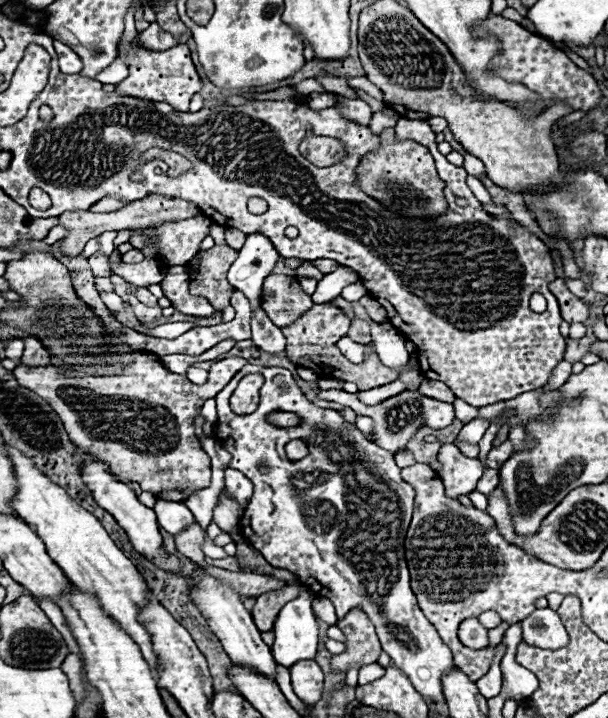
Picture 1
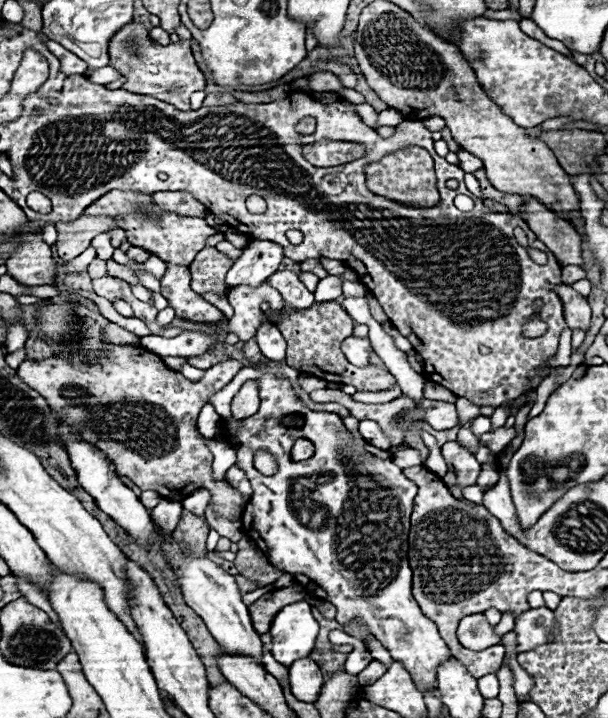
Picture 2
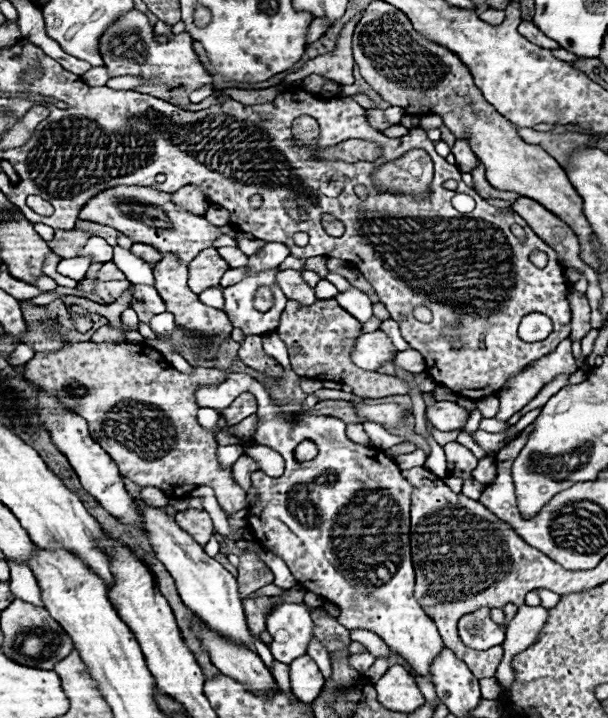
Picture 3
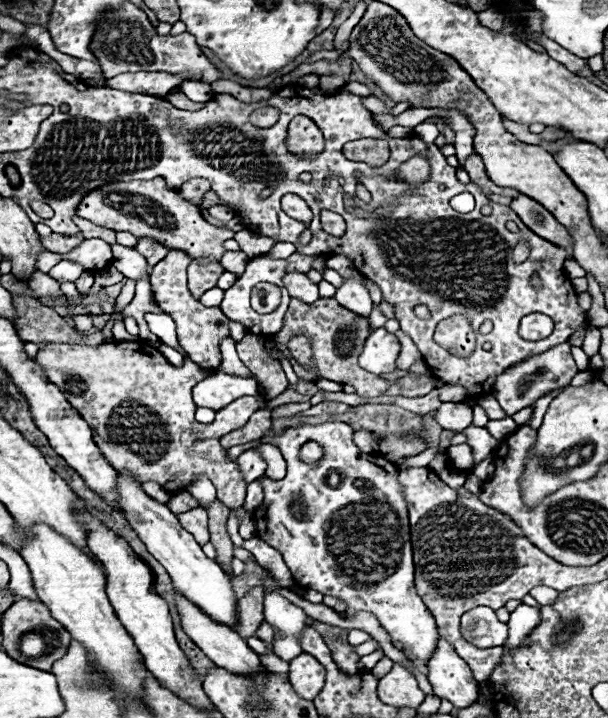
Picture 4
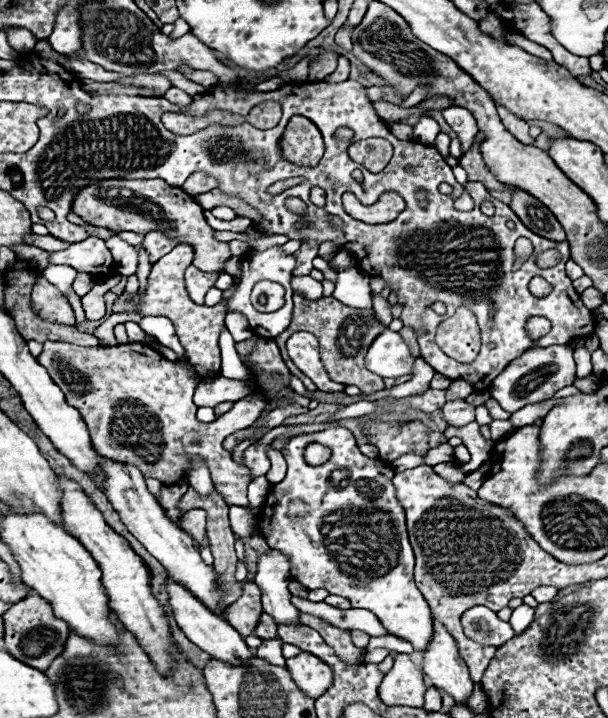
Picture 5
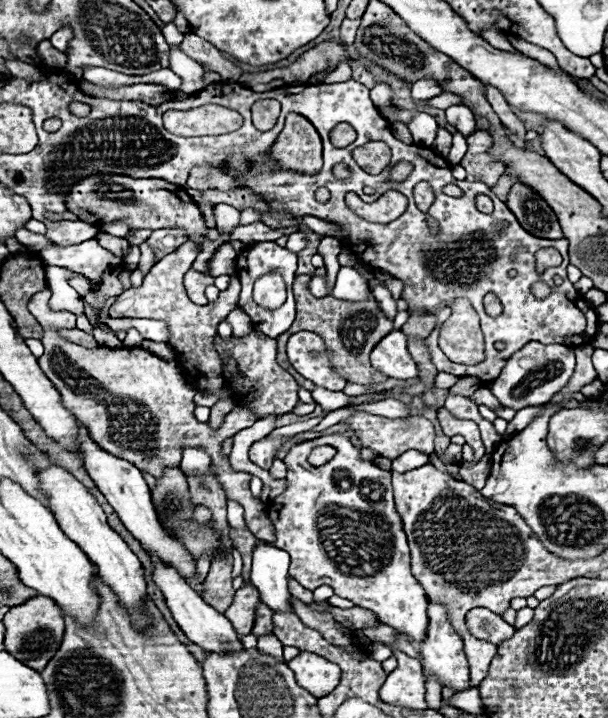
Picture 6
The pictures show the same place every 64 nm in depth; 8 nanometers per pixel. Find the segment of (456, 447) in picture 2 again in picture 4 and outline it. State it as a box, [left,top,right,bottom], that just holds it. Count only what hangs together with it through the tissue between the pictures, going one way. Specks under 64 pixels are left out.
[448,444,472,470]

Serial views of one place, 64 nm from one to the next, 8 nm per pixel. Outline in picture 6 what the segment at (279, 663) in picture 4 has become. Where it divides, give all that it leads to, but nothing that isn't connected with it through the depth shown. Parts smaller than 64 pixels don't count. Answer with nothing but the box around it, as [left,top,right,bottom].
[258,634,282,660]

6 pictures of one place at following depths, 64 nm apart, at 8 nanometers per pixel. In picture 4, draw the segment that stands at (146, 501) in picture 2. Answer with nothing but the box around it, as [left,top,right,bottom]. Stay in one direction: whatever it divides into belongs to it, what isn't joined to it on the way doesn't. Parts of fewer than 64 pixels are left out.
[142,482,166,504]

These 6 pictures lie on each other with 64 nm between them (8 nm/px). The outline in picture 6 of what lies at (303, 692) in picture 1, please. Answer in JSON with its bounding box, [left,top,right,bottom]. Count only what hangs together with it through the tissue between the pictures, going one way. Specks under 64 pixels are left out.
[288,652,340,698]

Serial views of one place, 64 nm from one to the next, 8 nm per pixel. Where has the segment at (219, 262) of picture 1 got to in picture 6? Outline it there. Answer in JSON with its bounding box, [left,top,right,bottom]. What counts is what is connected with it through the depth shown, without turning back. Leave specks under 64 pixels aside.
[184,270,214,304]

